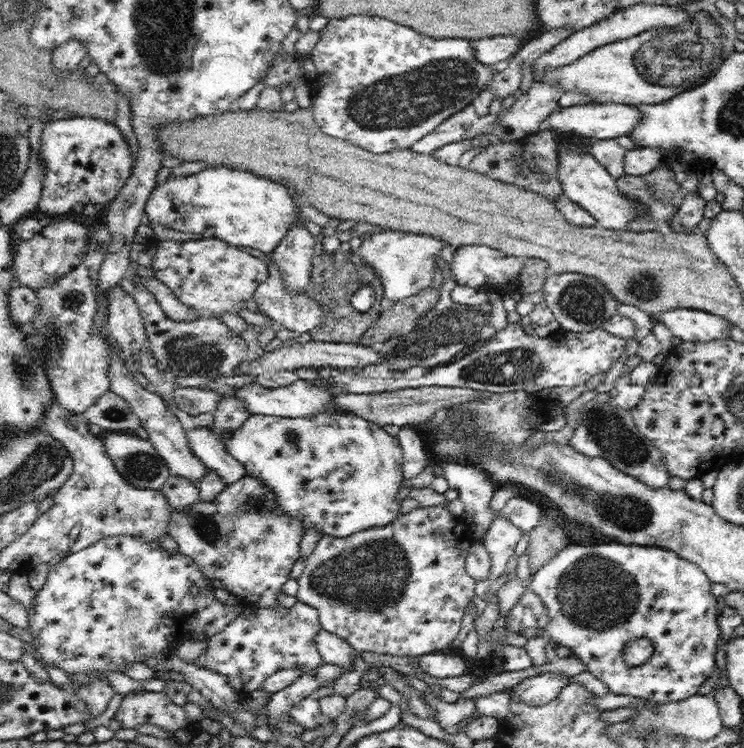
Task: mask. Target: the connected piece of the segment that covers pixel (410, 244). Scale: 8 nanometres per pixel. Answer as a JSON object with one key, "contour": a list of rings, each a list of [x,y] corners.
{"contour":[[[382,228],[380,232],[364,239],[359,248],[359,256],[362,256],[368,265],[373,265],[377,269],[385,289],[382,295],[396,302],[408,299],[409,296],[415,295],[432,284],[436,266],[434,256],[442,246],[444,243],[432,236]]]}

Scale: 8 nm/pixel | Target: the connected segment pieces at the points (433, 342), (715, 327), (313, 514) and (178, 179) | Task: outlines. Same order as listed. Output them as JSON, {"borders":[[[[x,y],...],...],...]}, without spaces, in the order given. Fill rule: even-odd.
{"borders":[[[[446,282],[446,284],[442,286],[442,298],[416,321],[410,333],[394,335],[388,338],[380,348],[377,348],[379,362],[386,364],[387,373],[402,372],[414,366],[424,366],[426,370],[443,367],[446,362],[454,361],[454,356],[462,352],[466,346],[474,346],[476,342],[488,341],[494,336],[492,328],[487,325],[490,304],[470,306],[453,303],[450,299],[452,282]]],[[[694,307],[667,308],[656,314],[654,319],[665,324],[673,336],[683,341],[714,340],[724,336],[728,326],[712,313]]],[[[349,412],[347,415],[340,416],[316,416],[313,419],[302,419],[302,418],[282,418],[280,416],[265,415],[260,413],[251,413],[251,415],[244,420],[244,422],[232,429],[230,432],[224,428],[216,427],[216,424],[208,427],[212,434],[216,435],[216,438],[224,445],[224,448],[228,451],[228,454],[238,458],[248,470],[250,476],[260,478],[267,482],[267,484],[275,489],[279,493],[279,502],[284,510],[290,512],[302,519],[305,523],[305,528],[308,529],[311,526],[319,526],[324,528],[325,534],[332,534],[333,536],[350,536],[354,532],[360,532],[366,528],[372,528],[372,526],[380,527],[388,522],[392,522],[400,514],[400,504],[396,500],[396,494],[400,489],[401,482],[404,479],[402,464],[404,454],[402,453],[402,445],[398,441],[397,436],[388,434],[386,430],[382,429],[380,424],[368,419],[356,416],[354,413]],[[288,429],[296,429],[298,431],[298,444],[288,444],[284,440],[284,432]]],[[[213,166],[208,167],[206,170],[197,173],[183,173],[183,172],[172,172],[164,178],[162,184],[157,184],[154,188],[154,192],[148,197],[145,202],[144,214],[146,214],[146,222],[151,228],[156,228],[156,226],[162,226],[162,228],[167,228],[170,230],[177,230],[180,232],[193,232],[196,234],[203,234],[205,237],[212,237],[218,240],[226,241],[227,243],[234,245],[245,245],[252,248],[259,249],[261,251],[272,251],[276,248],[276,245],[280,242],[280,239],[285,235],[288,230],[290,223],[296,219],[298,216],[298,205],[296,202],[299,198],[294,194],[291,188],[282,186],[281,182],[273,180],[270,177],[264,177],[262,175],[256,174],[252,170],[246,170],[245,168],[231,168],[230,166]]]]}

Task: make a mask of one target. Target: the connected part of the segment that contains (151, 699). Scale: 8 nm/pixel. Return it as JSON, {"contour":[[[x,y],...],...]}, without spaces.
{"contour":[[[162,691],[135,693],[125,695],[114,718],[121,722],[121,726],[128,728],[133,728],[136,723],[150,722],[175,732],[190,728],[188,724],[191,722],[182,709],[182,705],[170,702]]]}

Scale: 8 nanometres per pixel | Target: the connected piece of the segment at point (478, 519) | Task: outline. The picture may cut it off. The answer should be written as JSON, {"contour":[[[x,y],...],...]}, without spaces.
{"contour":[[[444,463],[444,477],[450,488],[459,493],[459,499],[466,507],[465,516],[472,524],[478,523],[485,529],[490,526],[492,512],[488,509],[494,497],[495,486],[486,473],[471,465]]]}

